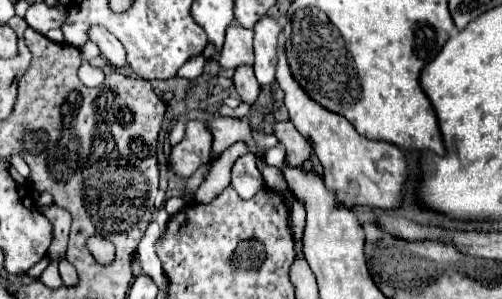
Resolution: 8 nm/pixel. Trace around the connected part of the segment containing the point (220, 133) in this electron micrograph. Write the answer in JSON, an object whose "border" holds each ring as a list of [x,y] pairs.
{"border":[[[232,117],[210,118],[206,126],[208,126],[208,130],[212,132],[212,138],[214,138],[212,140],[210,164],[214,164],[220,158],[220,154],[238,140],[246,140],[250,150],[256,152],[254,140],[250,136],[250,128],[248,128],[248,124],[244,120]]]}

